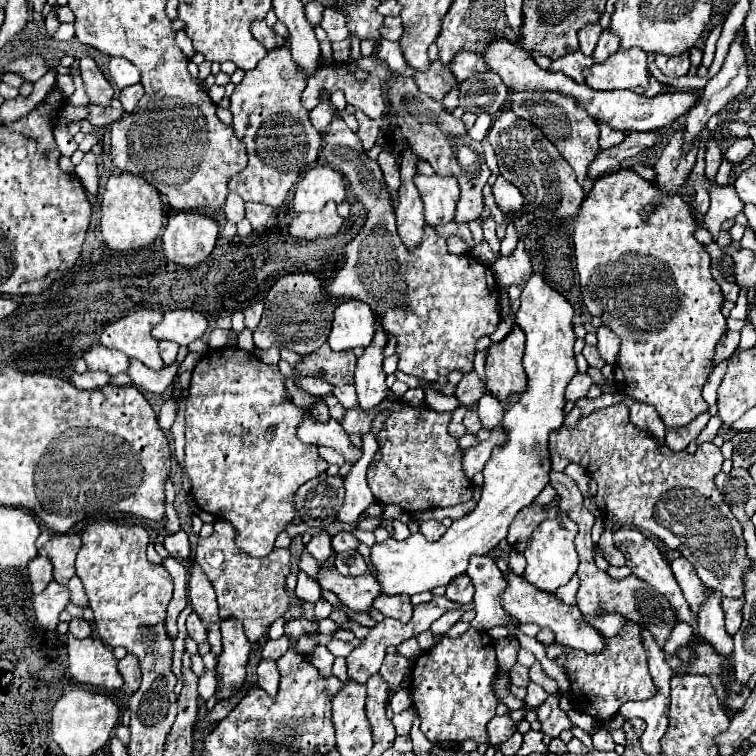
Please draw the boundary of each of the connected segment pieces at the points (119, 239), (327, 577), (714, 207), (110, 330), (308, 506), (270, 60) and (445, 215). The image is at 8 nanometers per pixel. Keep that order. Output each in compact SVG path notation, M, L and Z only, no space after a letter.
M133 173L111 175L105 183L105 191L101 197L101 221L99 231L107 247L115 251L131 251L145 245L151 245L163 225L163 203L159 191L149 185L145 179Z
M321 565L319 585L337 593L341 603L353 611L369 611L375 597L379 597L379 581L371 573L361 577L345 577L335 569L325 569Z
M705 179L705 187L711 195L711 207L703 215L703 227L707 227L713 233L713 242L716 242L719 236L719 227L725 221L735 219L743 211L743 201L739 199L733 185L717 185L715 181Z
M139 309L119 321L105 327L101 333L101 345L123 351L131 359L143 361L149 369L163 369L159 355L159 341L151 335L151 329L161 321L163 313L157 309Z
M317 475L303 483L295 493L295 509L303 523L311 527L327 527L337 519L343 507L345 485L341 475Z
M279 47L269 51L253 71L245 73L230 97L233 129L247 147L249 163L243 171L231 177L229 191L239 193L243 201L265 203L271 207L283 205L299 175L303 175L317 159L321 135L311 125L307 109L301 105L301 91L305 89L303 77L305 75L297 69L289 49Z
M417 175L415 185L425 203L427 225L445 225L455 219L455 205L459 201L459 185L453 177Z

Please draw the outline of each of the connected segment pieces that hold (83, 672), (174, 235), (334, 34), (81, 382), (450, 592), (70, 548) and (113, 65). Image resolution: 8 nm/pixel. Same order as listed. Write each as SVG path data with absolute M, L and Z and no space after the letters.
M67 633L67 653L69 671L77 681L103 689L119 689L123 685L113 649L99 637L75 639L75 635Z
M177 213L163 231L163 251L167 261L193 267L209 257L215 247L219 227L211 215Z
M325 7L321 27L325 29L329 41L343 41L349 35L347 23L345 23L345 15L341 11L331 9L331 7Z
M87 371L87 373L83 373L83 375L73 373L71 383L73 383L77 389L95 391L95 389L103 389L103 387L109 383L109 375L103 373L103 371Z
M467 573L463 575L457 575L449 585L447 585L447 597L451 601L457 601L457 603L471 603L471 591L473 591L473 583L469 579Z
M67 533L67 535L53 535L43 551L53 563L53 579L59 583L67 583L75 575L75 557L81 547L81 535L79 533Z
M111 57L109 73L111 73L111 79L117 85L117 89L135 85L141 79L139 69L133 63L127 63L127 59L119 59L119 57Z

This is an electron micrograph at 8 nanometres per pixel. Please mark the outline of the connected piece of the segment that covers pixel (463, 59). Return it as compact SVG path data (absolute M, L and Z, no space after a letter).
M461 51L451 61L451 71L457 77L457 81L463 81L463 79L469 79L475 73L489 71L489 67L487 67L487 63L483 63L483 59L479 55L469 53L469 51Z

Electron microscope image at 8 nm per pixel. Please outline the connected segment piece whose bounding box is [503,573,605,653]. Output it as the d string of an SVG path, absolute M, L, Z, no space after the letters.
M515 573L507 575L507 583L509 585L507 585L505 593L503 593L503 607L521 625L523 623L535 623L541 629L547 627L547 629L551 629L555 633L555 641L557 643L569 645L573 649L583 649L587 653L603 651L605 637L599 633L599 629L595 629L593 625L589 625L589 623L583 621L583 613L579 611L577 605L565 605L565 603L561 603L559 599L555 599L553 593L539 591L535 585L527 583L523 577L519 577Z

